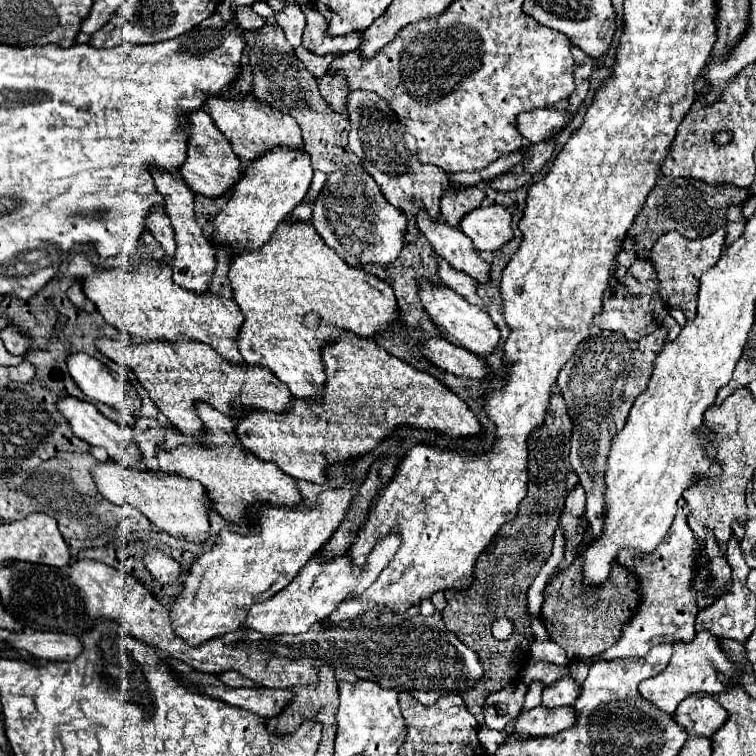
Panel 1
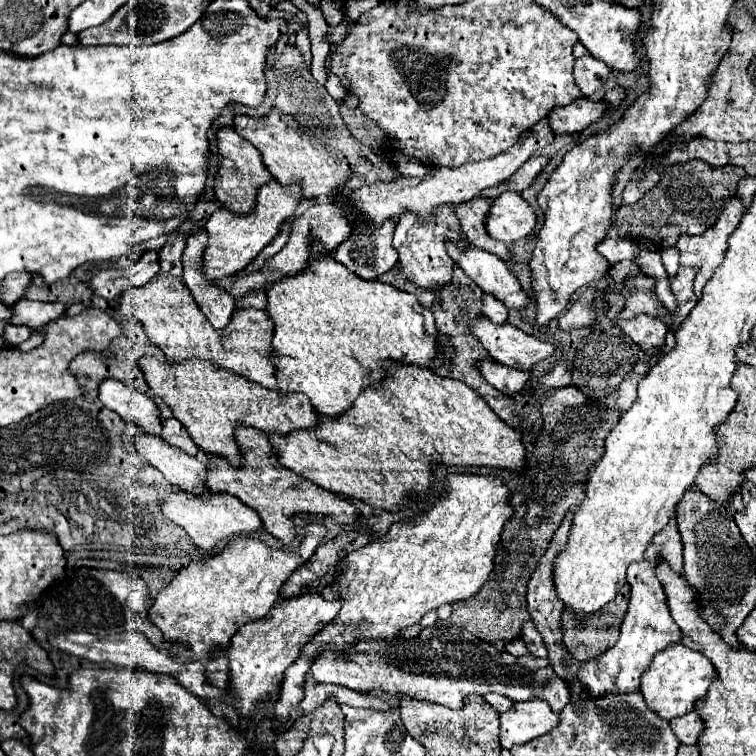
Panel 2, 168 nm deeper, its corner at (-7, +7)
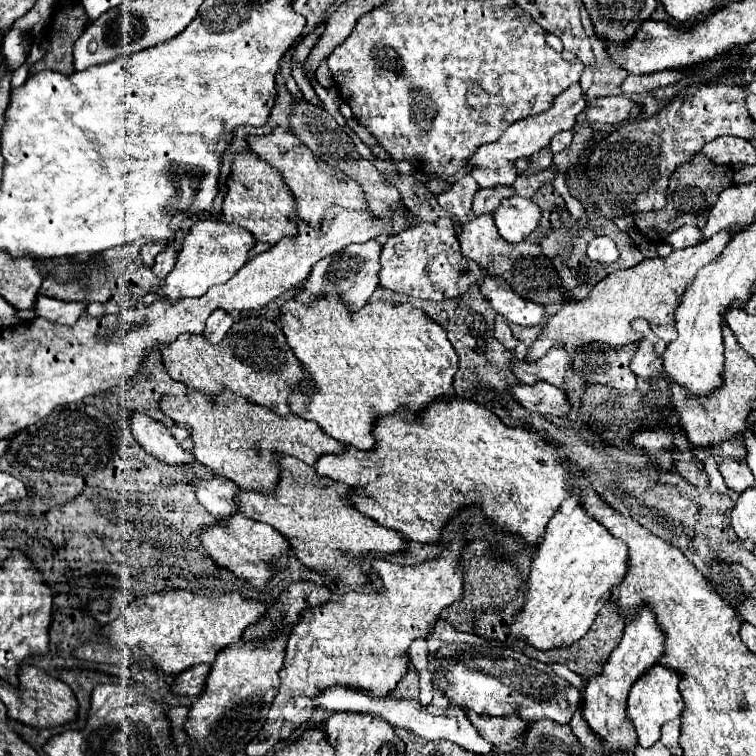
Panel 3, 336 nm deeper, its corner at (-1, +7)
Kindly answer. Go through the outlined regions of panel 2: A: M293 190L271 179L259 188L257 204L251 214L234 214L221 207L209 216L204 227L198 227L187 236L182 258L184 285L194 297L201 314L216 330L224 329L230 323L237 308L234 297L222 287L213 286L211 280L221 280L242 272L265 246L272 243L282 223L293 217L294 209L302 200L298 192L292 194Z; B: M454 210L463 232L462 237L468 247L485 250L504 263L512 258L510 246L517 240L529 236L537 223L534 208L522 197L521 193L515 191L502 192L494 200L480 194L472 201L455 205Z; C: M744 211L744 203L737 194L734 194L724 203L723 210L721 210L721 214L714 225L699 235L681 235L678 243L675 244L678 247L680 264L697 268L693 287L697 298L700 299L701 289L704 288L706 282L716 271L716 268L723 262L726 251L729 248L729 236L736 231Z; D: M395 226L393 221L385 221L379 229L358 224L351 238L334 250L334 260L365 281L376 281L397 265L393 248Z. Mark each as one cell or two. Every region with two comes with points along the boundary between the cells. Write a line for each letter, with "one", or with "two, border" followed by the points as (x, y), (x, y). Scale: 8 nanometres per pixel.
A: two, border (204, 227), (206, 244), (200, 253), (199, 266), (202, 274), (206, 278), (211, 279)
B: two, border (493, 200), (484, 219), (484, 228), (492, 237), (504, 241), (509, 246)
C: one
D: one

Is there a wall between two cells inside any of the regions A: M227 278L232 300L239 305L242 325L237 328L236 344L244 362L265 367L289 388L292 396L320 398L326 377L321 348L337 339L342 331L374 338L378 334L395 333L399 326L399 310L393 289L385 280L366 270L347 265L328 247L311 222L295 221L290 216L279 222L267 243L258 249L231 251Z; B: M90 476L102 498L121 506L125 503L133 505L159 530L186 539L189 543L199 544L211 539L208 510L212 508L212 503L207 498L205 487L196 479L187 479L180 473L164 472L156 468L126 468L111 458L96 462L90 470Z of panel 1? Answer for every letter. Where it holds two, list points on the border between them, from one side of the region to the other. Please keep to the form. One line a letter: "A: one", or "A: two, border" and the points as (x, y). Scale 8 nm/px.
A: one
B: one

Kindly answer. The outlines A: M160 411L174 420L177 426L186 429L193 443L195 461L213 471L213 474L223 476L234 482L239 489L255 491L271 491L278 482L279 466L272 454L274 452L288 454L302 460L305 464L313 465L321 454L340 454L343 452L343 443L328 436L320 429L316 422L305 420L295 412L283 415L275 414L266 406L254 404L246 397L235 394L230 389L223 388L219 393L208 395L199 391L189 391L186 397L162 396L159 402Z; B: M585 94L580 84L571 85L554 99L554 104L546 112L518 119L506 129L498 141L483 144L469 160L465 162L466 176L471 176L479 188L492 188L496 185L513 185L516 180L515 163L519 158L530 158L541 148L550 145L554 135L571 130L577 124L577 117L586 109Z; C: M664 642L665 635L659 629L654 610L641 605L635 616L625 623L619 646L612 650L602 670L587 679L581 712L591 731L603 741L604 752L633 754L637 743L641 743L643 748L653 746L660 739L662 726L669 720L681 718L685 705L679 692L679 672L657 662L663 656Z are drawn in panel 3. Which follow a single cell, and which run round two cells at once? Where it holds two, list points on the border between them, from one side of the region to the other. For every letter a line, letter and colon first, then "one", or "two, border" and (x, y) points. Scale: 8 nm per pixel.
A: one
B: one
C: two, border (656, 660), (632, 684), (627, 695), (626, 716), (634, 728), (637, 742)

